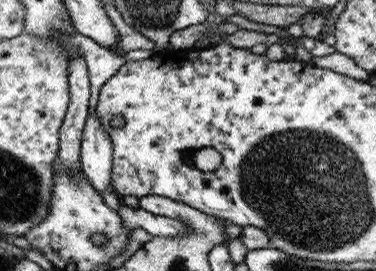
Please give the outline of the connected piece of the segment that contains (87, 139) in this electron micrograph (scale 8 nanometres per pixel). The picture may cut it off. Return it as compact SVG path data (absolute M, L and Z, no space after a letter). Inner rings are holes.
M95 110L88 112L82 129L78 162L80 171L100 194L110 188L112 144L102 130Z

